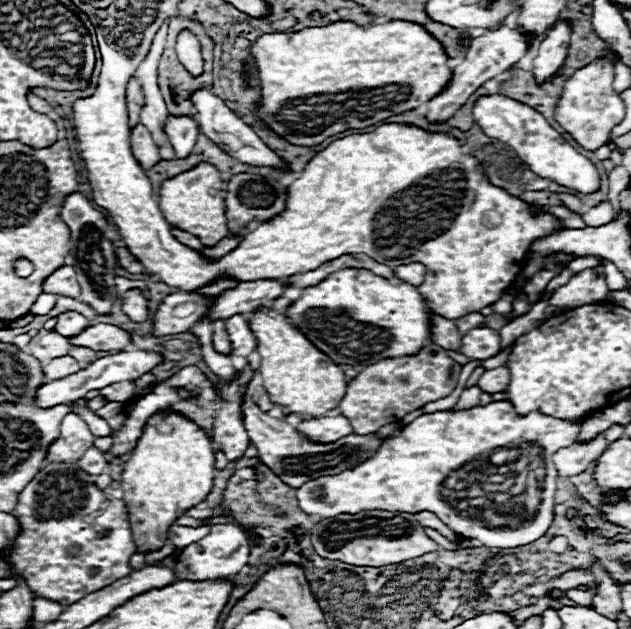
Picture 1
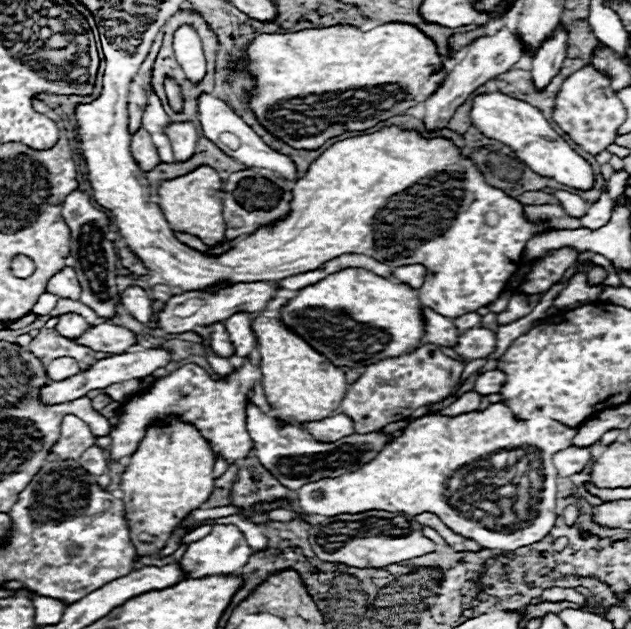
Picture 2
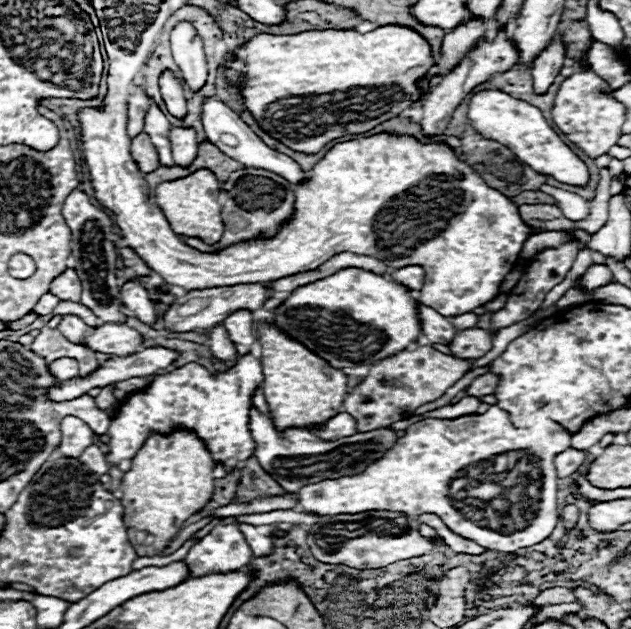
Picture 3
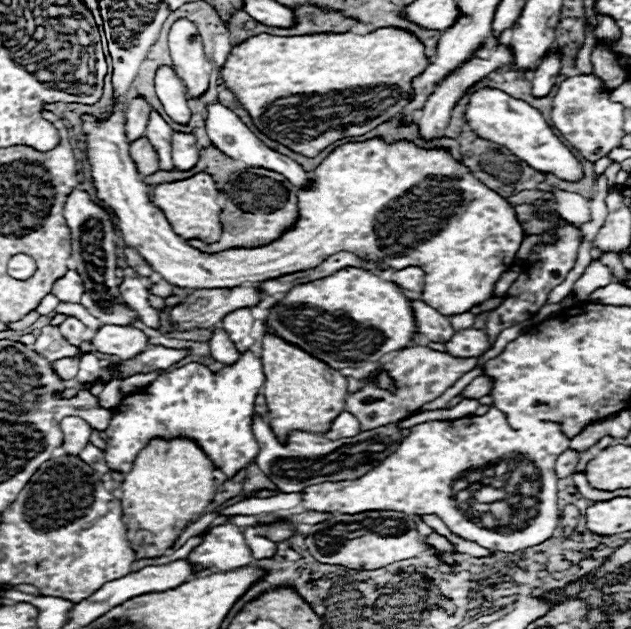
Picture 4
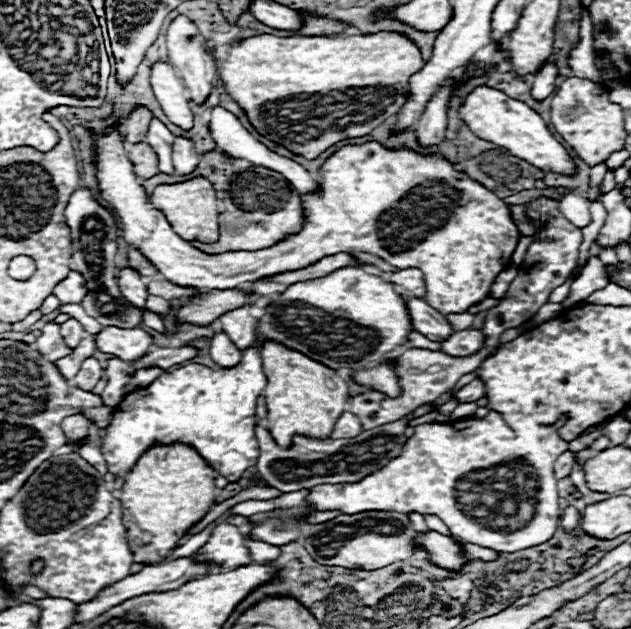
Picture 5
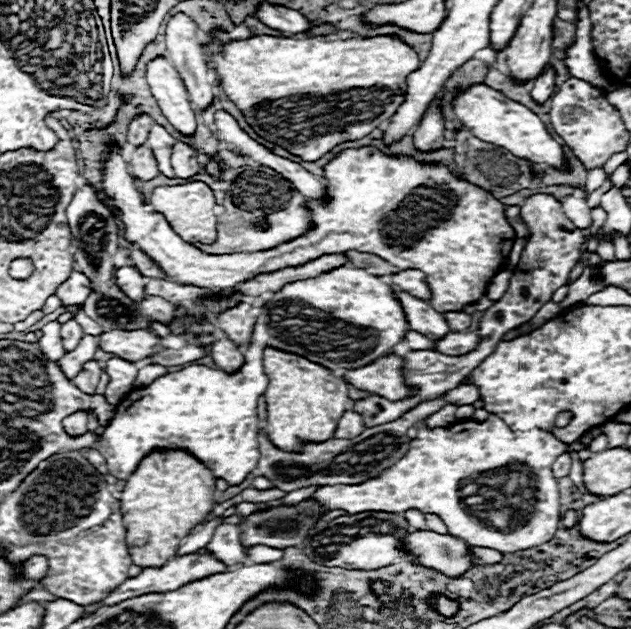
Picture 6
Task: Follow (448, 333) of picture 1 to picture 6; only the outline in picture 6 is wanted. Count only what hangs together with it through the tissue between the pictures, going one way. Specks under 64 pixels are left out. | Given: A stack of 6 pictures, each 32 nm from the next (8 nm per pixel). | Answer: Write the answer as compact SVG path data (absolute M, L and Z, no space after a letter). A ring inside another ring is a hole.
M394 290L394 296L402 300L402 308L406 308L406 316L410 316L410 330L424 334L430 340L438 340L450 332L444 316L434 310L428 302L400 290Z

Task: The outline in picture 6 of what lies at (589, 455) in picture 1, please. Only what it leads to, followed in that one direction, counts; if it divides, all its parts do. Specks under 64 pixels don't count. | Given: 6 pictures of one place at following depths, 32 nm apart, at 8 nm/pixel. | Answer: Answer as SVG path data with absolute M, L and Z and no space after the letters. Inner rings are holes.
M568 454L558 456L558 460L552 464L552 472L554 472L554 478L568 476L568 472L570 472L570 456Z

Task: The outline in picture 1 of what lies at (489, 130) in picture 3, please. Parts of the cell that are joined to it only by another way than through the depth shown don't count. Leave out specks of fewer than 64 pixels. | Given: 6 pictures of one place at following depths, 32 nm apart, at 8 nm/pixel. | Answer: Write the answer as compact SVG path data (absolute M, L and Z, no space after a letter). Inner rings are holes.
M492 94L492 96L480 96L476 100L472 116L474 116L476 126L488 138L508 144L516 152L516 156L520 156L520 160L526 162L538 176L554 180L560 186L566 186L570 190L584 192L584 194L598 190L600 176L598 176L598 170L594 168L594 164L588 158L584 158L582 154L578 154L576 148L572 148L546 122L546 118L538 110L534 110L532 106L522 104L522 102L502 96L502 94Z

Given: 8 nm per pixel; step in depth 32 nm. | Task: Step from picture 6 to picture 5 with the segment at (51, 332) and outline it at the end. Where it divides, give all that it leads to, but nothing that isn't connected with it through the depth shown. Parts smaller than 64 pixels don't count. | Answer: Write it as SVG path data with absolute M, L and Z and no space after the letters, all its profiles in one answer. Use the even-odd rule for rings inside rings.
M48 322L42 328L42 336L36 340L36 350L50 362L56 362L72 352L70 348L66 348L64 338L60 336L60 324L54 322Z

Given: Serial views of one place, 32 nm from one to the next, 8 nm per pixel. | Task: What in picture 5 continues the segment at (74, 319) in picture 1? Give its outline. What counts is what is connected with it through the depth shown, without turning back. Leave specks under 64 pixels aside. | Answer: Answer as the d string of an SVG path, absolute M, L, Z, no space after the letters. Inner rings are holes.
M70 318L60 325L60 333L66 345L72 349L76 348L80 341L92 334L86 334L84 327L74 318Z

